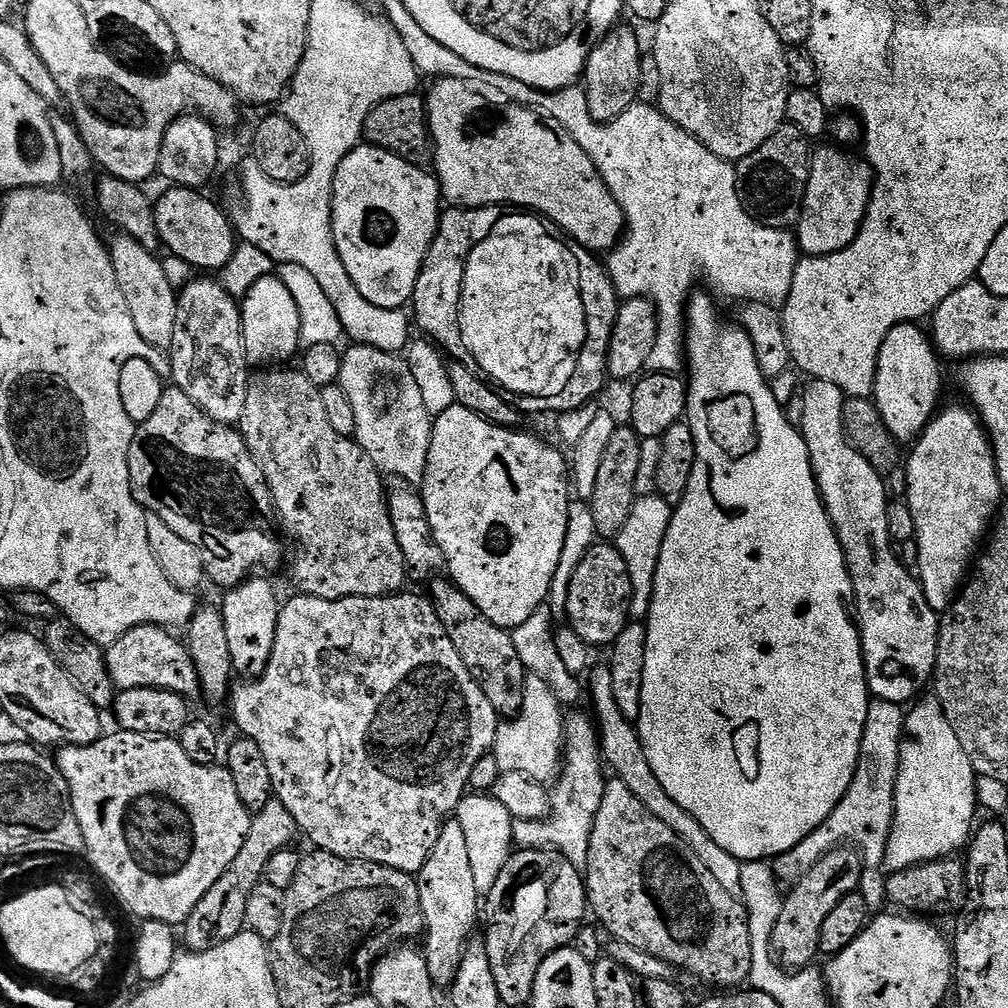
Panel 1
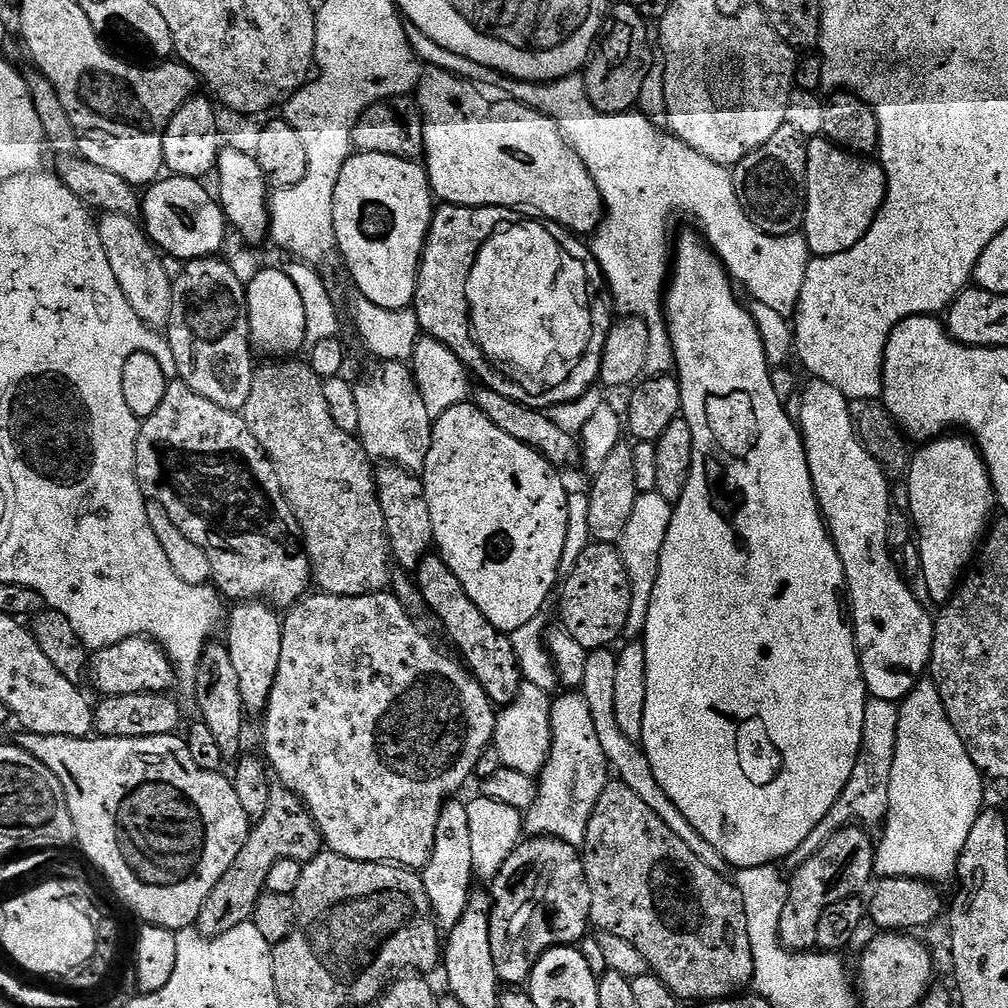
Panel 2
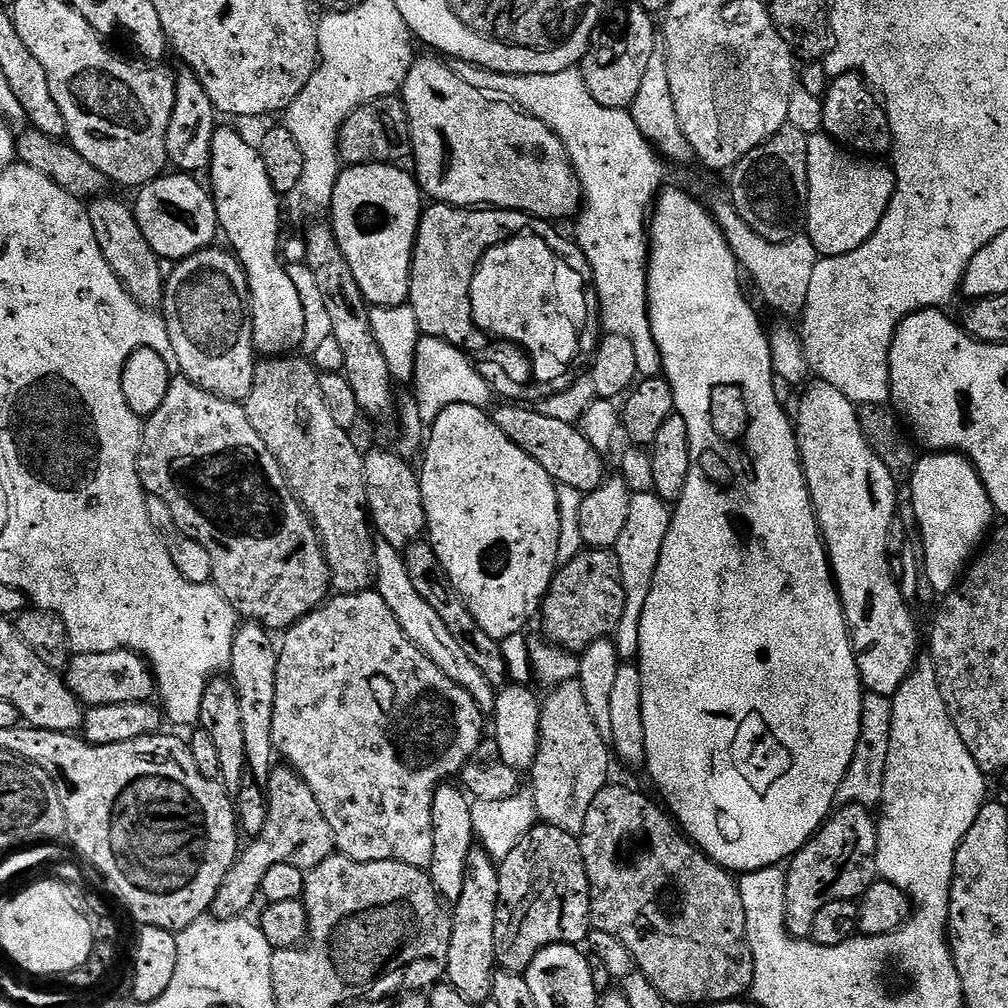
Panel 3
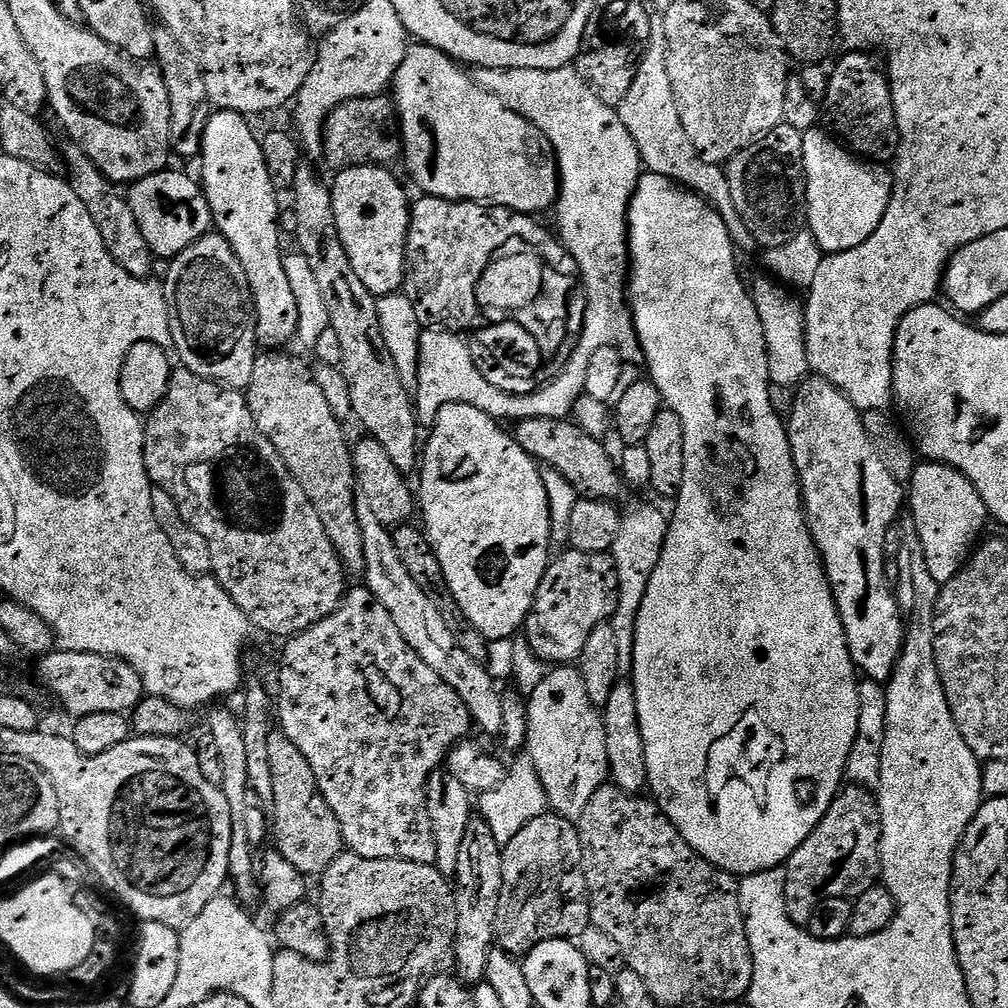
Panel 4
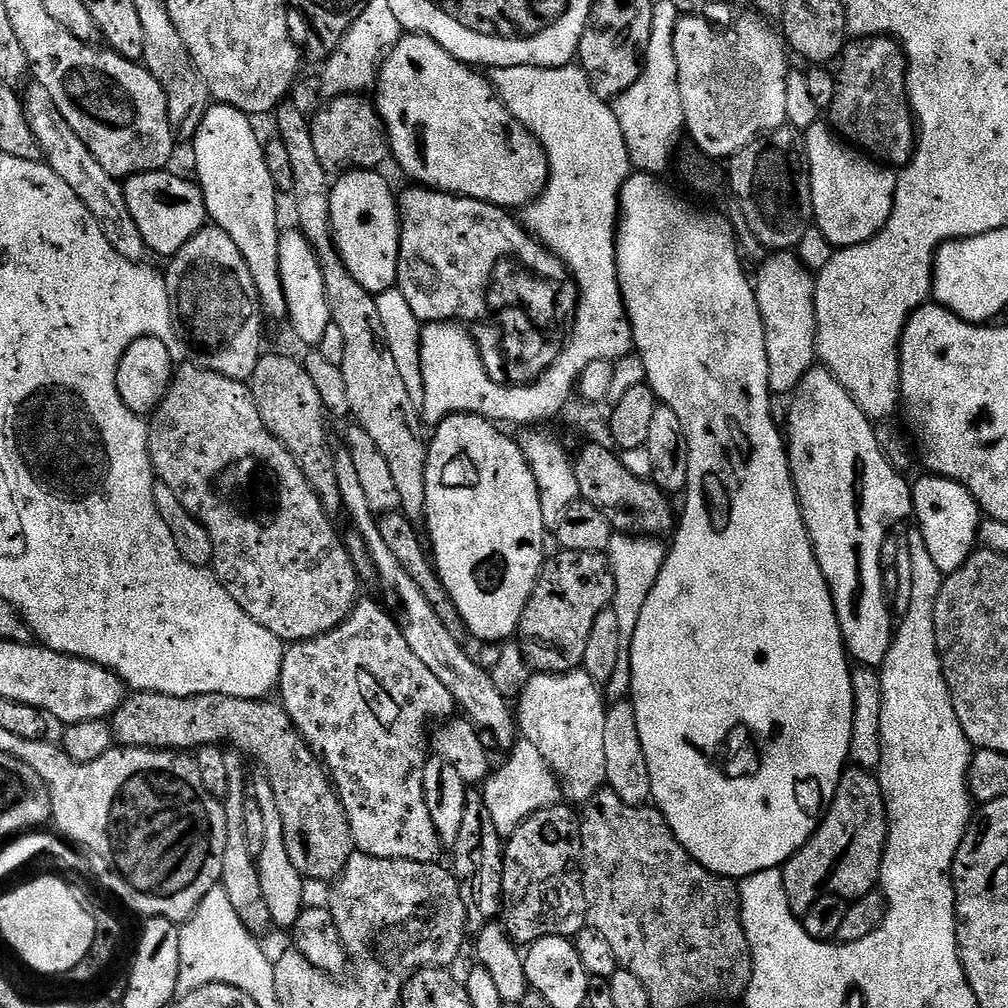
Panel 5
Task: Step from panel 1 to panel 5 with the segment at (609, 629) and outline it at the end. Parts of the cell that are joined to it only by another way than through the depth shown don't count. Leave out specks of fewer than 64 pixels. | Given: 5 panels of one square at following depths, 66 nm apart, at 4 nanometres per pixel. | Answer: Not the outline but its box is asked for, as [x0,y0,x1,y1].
[518,550,614,672]

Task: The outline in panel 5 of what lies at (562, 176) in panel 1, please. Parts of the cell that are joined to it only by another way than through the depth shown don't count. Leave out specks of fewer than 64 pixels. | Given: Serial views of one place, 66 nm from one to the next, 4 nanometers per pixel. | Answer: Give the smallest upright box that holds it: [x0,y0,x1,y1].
[374,34,548,210]

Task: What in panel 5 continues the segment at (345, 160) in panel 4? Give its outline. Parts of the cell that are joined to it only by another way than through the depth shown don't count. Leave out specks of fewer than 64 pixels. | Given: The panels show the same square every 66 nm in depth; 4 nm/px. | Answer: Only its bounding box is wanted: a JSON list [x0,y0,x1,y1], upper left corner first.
[311,95,389,174]

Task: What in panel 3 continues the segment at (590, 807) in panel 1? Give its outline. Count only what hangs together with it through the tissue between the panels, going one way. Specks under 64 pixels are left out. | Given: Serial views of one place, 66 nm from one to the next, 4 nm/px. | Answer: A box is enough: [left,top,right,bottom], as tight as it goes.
[530,679,610,834]

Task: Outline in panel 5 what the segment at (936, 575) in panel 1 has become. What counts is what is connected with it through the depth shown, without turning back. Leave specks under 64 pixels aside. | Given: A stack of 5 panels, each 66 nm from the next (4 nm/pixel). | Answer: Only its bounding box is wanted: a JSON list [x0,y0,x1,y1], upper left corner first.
[912,474,982,574]

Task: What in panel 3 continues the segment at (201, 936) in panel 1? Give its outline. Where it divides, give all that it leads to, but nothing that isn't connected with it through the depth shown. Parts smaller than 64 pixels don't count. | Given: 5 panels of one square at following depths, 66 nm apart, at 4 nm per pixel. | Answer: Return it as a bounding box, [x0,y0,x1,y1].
[210,766,336,920]

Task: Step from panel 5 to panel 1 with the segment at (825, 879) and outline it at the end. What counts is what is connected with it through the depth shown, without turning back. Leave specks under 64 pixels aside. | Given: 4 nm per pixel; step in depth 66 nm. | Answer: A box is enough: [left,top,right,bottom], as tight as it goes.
[772,846,866,970]

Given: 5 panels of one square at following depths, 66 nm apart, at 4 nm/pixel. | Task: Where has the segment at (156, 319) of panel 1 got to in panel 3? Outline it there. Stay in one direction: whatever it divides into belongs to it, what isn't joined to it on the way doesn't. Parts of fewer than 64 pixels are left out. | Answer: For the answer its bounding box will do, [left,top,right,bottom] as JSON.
[87,194,166,310]

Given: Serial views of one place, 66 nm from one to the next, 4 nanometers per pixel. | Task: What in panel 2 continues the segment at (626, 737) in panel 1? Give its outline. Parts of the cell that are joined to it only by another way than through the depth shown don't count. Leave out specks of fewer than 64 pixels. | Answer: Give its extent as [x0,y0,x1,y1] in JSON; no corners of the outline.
[578,647,730,873]

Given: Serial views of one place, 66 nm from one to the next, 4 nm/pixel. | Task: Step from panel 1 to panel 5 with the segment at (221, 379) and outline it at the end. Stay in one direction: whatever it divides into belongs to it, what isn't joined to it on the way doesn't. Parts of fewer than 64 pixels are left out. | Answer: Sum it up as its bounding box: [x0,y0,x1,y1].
[164,226,265,382]

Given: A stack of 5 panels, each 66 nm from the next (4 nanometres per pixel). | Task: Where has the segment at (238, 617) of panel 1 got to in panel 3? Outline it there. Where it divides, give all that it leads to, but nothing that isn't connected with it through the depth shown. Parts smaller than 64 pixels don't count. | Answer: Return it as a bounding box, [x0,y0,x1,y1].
[228,622,279,785]

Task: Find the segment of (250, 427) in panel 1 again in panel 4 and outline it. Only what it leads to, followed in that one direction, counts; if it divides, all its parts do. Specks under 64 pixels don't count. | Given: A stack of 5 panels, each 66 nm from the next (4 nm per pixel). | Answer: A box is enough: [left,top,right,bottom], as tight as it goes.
[246,350,366,573]

